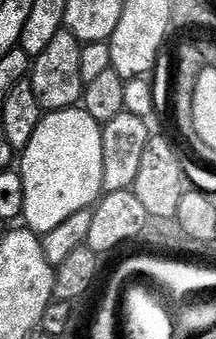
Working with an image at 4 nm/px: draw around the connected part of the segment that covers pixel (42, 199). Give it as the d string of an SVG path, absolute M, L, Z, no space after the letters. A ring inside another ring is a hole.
M81 106L43 114L32 141L21 148L20 174L24 181L21 218L35 235L43 237L81 210L91 210L102 198L104 141L102 124Z

